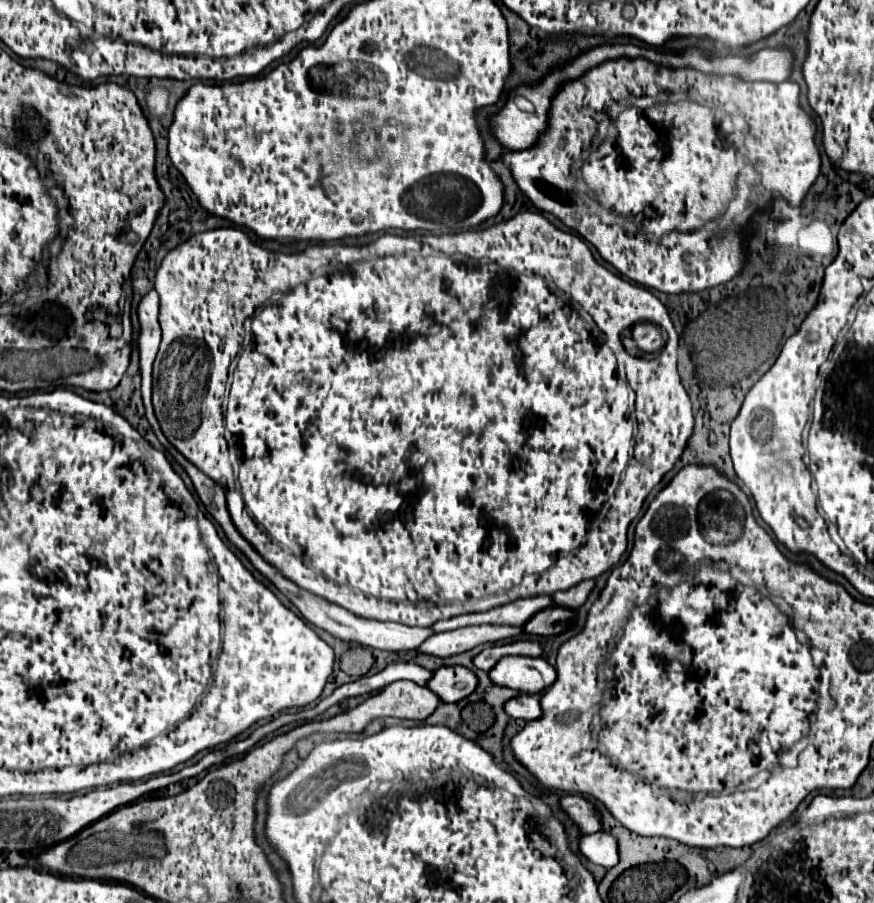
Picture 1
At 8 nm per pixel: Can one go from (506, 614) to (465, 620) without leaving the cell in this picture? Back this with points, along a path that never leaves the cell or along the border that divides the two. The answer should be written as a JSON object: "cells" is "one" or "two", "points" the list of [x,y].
{"cells":"one","points":[[487,617]]}

